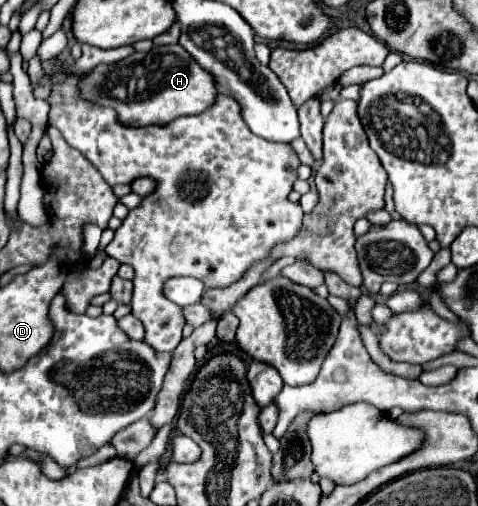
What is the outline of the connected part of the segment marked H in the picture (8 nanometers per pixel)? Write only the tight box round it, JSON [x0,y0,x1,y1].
[78,44,216,126]

